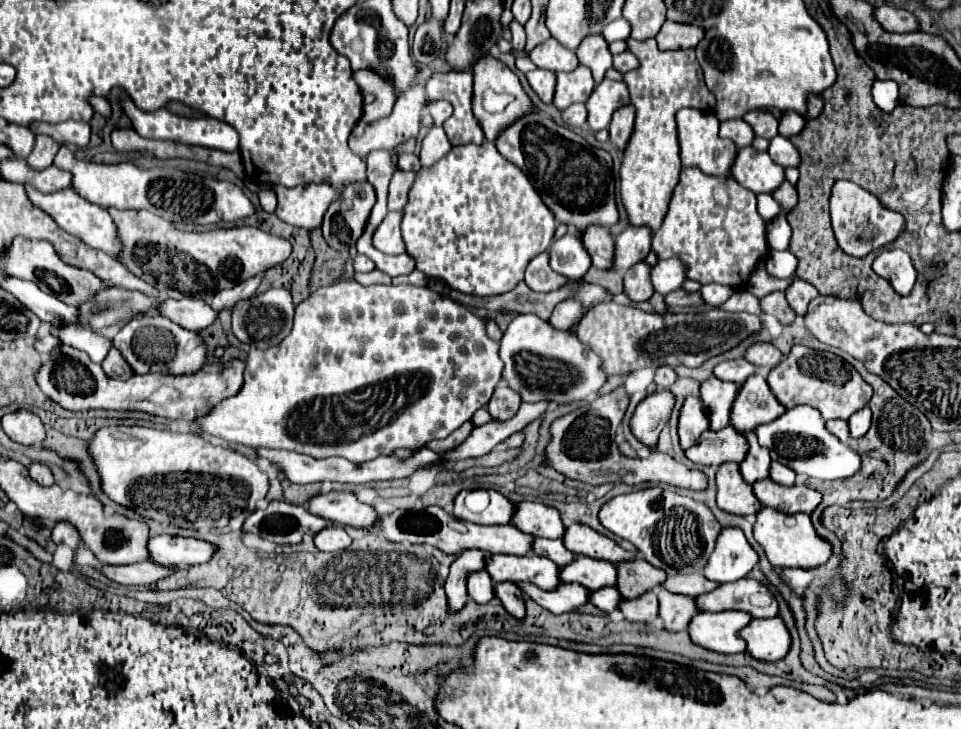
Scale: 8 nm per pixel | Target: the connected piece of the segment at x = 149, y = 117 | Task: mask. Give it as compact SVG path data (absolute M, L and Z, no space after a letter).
M125 93L119 97L121 101L121 107L125 111L125 115L131 119L135 131L145 137L145 139L167 139L167 141L179 141L179 143L185 143L185 145L201 145L201 147L209 147L209 149L219 149L219 151L239 151L239 135L237 131L223 123L223 121L217 121L217 119L211 119L211 117L179 117L167 109L159 109L159 111L141 111L135 107L135 103L131 101L131 97Z

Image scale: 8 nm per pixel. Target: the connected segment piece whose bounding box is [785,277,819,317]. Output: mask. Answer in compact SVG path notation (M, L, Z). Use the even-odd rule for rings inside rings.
M795 277L793 285L787 289L785 295L787 295L787 301L789 301L791 309L793 309L799 317L803 317L803 315L807 313L807 305L809 305L809 301L811 301L813 297L817 297L819 293L813 289L811 283L807 283L807 281Z

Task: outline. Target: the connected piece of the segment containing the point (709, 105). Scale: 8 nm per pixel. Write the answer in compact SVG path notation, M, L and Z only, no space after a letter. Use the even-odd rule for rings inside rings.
M627 39L627 45L639 57L641 67L625 75L625 83L631 93L631 105L637 109L637 117L619 169L621 199L629 217L629 225L649 227L655 235L655 229L659 229L669 209L669 199L681 171L675 113L683 107L713 111L715 97L711 91L707 91L701 67L695 59L695 49L659 51L655 39Z

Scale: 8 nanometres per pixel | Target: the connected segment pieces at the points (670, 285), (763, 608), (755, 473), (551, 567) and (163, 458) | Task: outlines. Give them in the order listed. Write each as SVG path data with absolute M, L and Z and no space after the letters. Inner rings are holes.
M677 257L659 261L655 267L651 267L651 285L661 295L679 289L683 281L685 281L685 267Z
M739 579L735 583L719 585L713 593L703 593L695 597L699 605L699 613L717 613L717 611L745 611L753 617L775 617L777 615L777 601L769 593L765 585L753 579Z
M747 431L743 435L747 437L749 451L747 451L747 457L739 463L739 471L741 471L741 475L745 473L745 481L749 485L753 485L755 481L769 477L769 463L771 463L771 459L769 459L769 451L759 447L755 431Z
M527 553L523 557L511 557L511 555L487 555L485 557L485 571L493 577L493 583L505 583L505 581L529 581L541 589L555 589L559 579L559 567L545 559L537 557L533 553Z
M137 425L101 427L89 441L87 453L95 461L103 493L123 507L131 505L131 485L139 485L143 477L171 477L171 473L211 473L211 477L235 477L235 481L247 481L247 485L251 485L247 509L251 511L255 511L257 501L269 491L269 479L253 459L243 457L229 447L213 445L195 433L171 433Z

